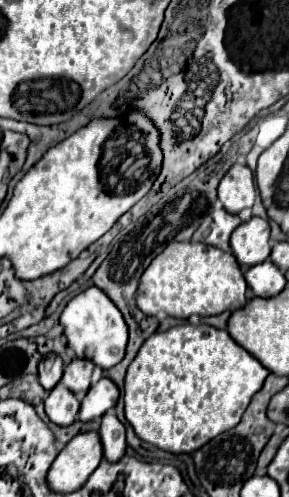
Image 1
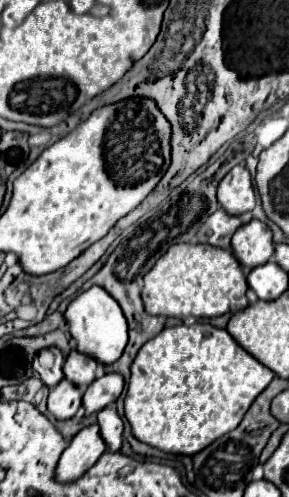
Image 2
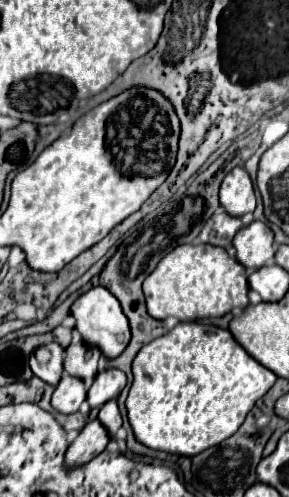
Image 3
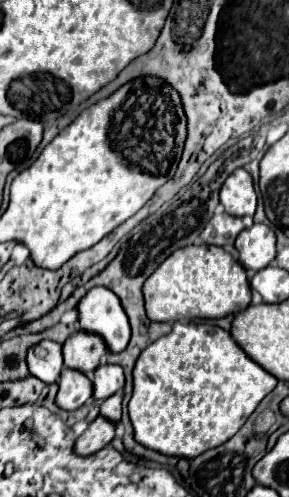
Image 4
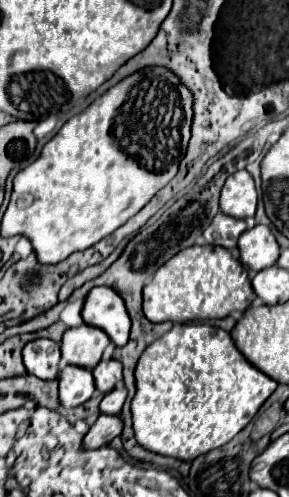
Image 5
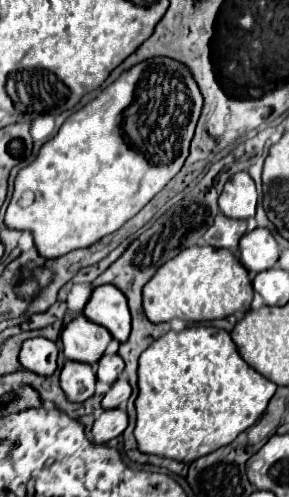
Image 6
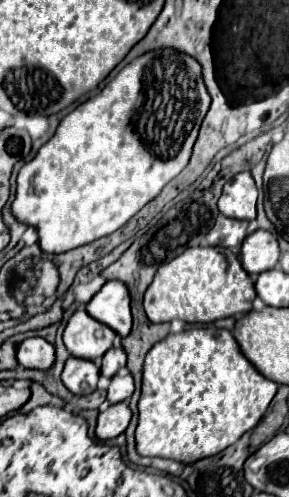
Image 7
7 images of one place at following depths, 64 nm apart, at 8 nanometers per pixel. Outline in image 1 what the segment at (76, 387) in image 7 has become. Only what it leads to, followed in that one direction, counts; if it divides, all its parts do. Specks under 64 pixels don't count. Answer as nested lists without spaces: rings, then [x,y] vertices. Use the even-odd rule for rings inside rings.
[[[58,384],[44,400],[44,408],[50,422],[56,426],[70,426],[78,416],[80,402],[76,396],[72,396],[72,392],[64,388],[64,384]]]

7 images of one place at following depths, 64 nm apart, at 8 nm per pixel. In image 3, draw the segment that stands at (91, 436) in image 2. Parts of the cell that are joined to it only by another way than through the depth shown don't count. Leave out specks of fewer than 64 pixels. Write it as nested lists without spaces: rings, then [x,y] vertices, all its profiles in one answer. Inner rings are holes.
[[[92,420],[88,422],[78,438],[68,446],[66,450],[66,456],[64,456],[64,462],[68,468],[78,468],[78,466],[84,466],[88,464],[92,458],[96,458],[100,452],[106,450],[110,438],[108,438],[108,432],[102,428],[102,424],[98,420]]]

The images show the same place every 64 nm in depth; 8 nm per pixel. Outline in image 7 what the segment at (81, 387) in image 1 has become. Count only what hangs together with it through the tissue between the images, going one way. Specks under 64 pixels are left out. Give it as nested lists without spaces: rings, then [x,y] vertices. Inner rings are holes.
[[[84,308],[76,310],[64,328],[64,346],[70,356],[100,362],[106,350],[110,350],[116,334],[98,320],[90,318]]]

